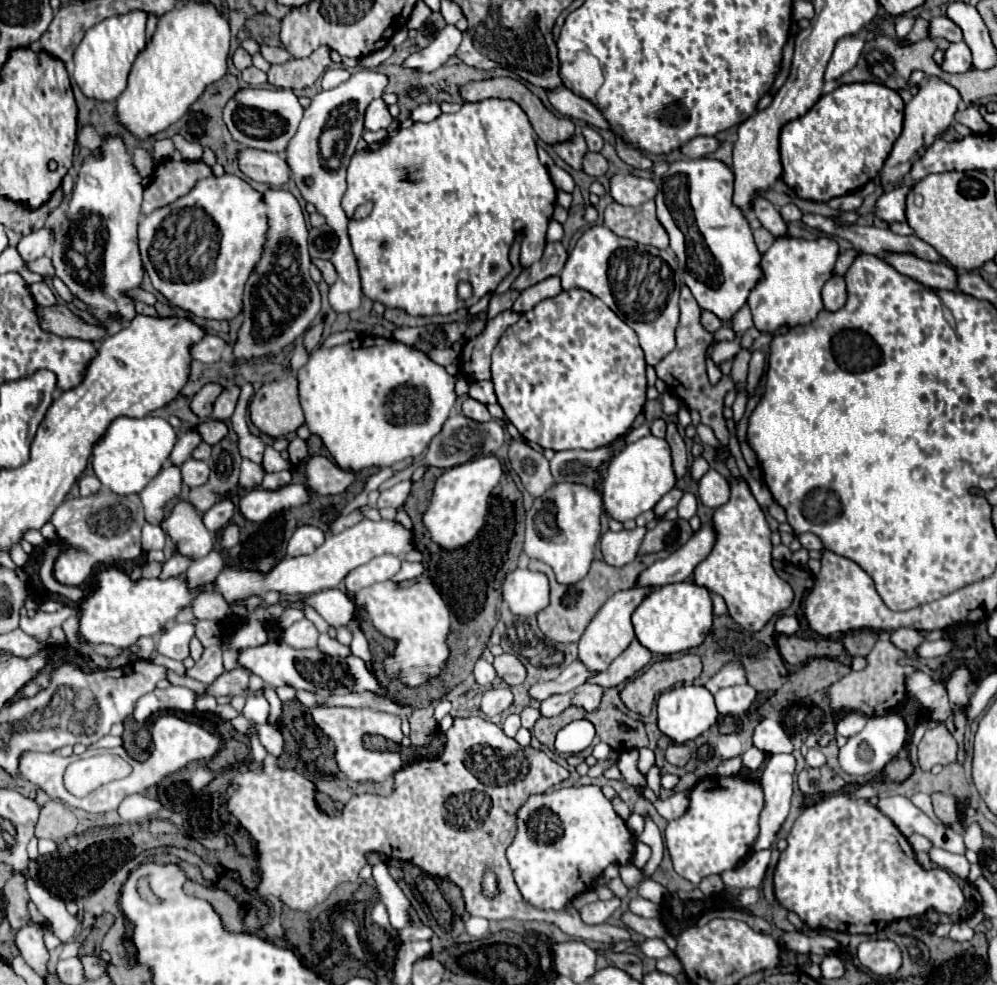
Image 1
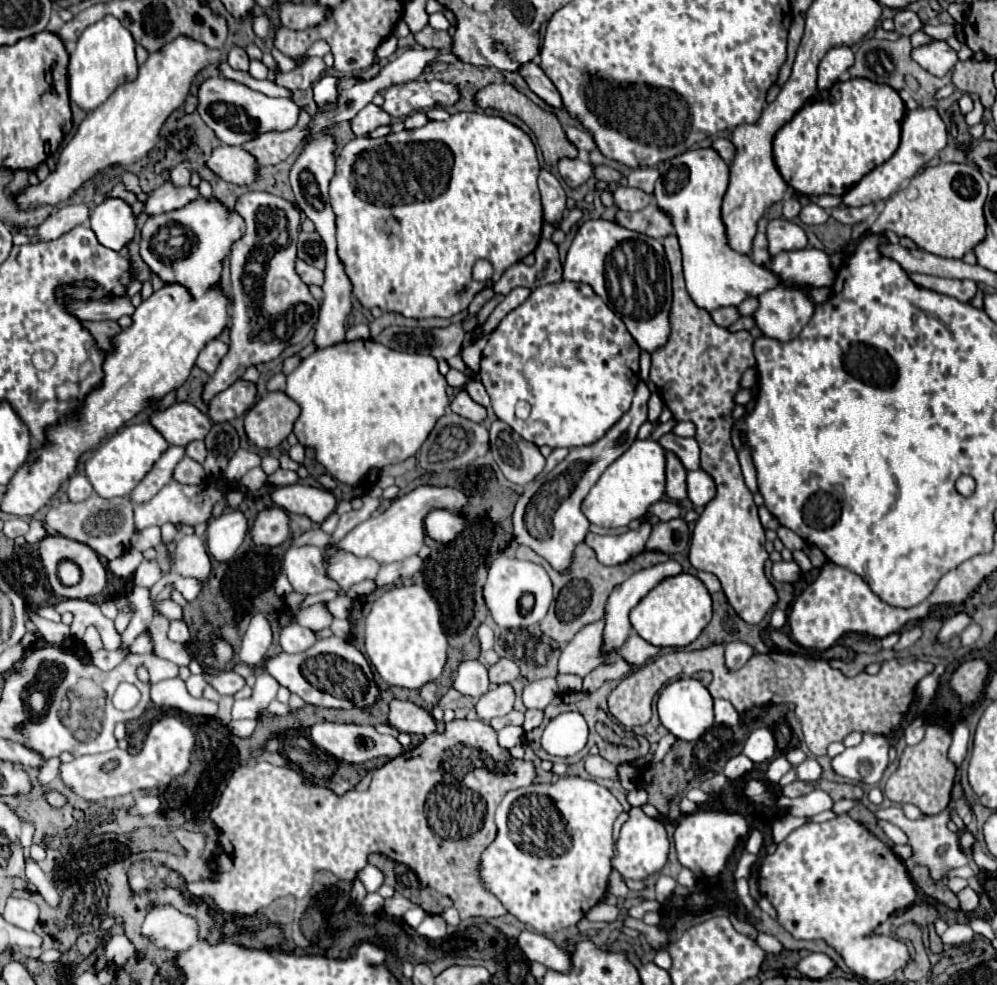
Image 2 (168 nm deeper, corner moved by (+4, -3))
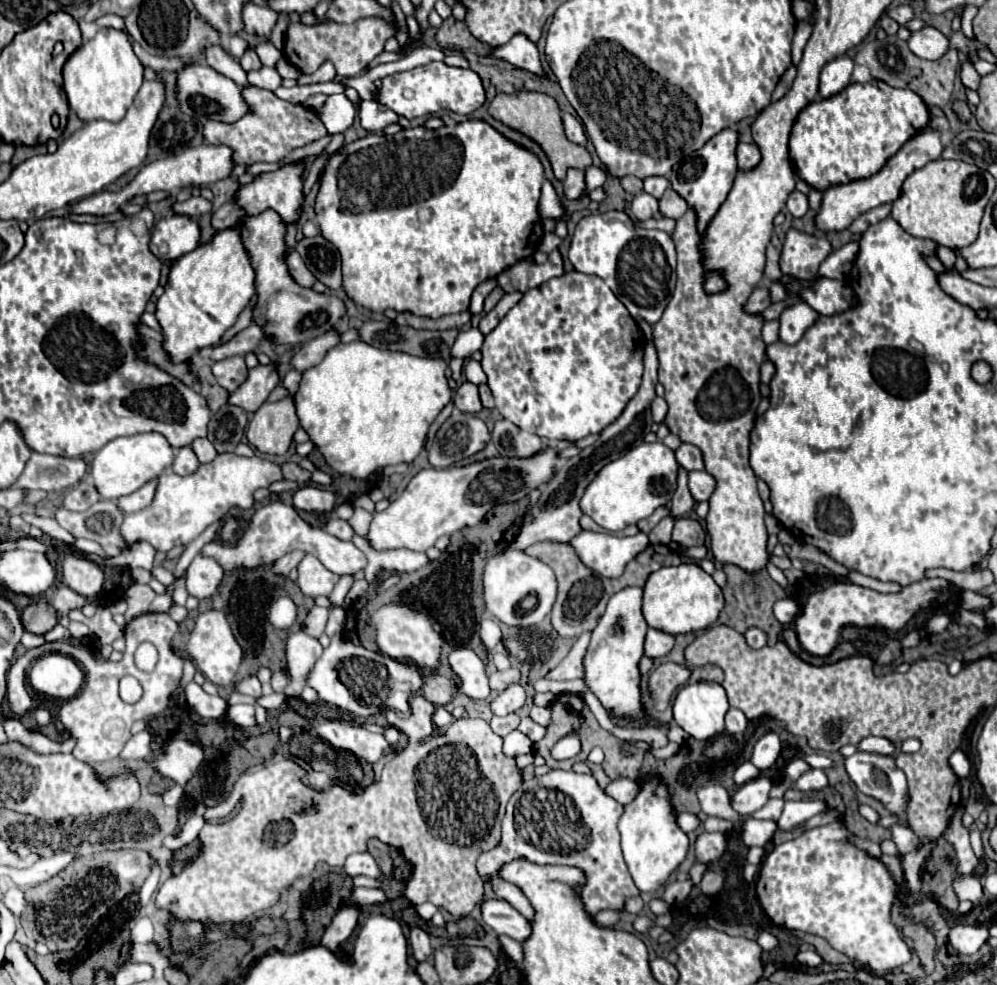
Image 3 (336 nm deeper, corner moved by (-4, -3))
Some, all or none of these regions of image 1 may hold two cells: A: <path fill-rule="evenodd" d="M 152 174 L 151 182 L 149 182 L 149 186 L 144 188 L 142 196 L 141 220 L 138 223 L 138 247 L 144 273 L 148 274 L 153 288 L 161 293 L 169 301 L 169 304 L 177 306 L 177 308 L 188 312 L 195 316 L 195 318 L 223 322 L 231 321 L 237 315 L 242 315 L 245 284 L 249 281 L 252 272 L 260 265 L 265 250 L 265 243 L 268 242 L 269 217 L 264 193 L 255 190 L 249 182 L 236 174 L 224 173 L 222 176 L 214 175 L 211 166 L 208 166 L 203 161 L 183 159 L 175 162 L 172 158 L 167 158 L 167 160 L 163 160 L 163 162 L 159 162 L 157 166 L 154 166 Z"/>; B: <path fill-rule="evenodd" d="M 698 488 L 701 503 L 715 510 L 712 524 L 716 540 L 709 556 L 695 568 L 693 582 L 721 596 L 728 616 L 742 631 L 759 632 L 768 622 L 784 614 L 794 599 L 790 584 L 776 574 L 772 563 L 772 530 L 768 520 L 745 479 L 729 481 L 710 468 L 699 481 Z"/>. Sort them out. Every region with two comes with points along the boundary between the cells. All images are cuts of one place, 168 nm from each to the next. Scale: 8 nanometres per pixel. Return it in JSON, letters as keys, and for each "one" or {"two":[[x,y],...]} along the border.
{"A":{"two":[[213,175],[199,179],[183,195],[141,216]]},"B":{"two":[[730,481],[728,499],[725,503],[714,509]]}}

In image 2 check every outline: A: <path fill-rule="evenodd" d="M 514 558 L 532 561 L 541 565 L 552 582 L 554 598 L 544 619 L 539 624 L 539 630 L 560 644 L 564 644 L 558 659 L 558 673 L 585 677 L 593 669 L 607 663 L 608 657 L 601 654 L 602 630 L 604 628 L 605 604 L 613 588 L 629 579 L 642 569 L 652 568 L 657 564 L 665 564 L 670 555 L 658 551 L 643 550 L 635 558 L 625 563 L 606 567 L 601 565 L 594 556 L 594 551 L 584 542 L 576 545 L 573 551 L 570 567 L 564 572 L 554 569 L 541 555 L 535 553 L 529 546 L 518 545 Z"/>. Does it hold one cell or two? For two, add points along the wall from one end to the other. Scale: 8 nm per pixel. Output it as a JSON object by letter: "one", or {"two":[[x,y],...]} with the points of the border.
{"A":{"two":[[603,620],[599,619],[583,626],[565,645]]}}

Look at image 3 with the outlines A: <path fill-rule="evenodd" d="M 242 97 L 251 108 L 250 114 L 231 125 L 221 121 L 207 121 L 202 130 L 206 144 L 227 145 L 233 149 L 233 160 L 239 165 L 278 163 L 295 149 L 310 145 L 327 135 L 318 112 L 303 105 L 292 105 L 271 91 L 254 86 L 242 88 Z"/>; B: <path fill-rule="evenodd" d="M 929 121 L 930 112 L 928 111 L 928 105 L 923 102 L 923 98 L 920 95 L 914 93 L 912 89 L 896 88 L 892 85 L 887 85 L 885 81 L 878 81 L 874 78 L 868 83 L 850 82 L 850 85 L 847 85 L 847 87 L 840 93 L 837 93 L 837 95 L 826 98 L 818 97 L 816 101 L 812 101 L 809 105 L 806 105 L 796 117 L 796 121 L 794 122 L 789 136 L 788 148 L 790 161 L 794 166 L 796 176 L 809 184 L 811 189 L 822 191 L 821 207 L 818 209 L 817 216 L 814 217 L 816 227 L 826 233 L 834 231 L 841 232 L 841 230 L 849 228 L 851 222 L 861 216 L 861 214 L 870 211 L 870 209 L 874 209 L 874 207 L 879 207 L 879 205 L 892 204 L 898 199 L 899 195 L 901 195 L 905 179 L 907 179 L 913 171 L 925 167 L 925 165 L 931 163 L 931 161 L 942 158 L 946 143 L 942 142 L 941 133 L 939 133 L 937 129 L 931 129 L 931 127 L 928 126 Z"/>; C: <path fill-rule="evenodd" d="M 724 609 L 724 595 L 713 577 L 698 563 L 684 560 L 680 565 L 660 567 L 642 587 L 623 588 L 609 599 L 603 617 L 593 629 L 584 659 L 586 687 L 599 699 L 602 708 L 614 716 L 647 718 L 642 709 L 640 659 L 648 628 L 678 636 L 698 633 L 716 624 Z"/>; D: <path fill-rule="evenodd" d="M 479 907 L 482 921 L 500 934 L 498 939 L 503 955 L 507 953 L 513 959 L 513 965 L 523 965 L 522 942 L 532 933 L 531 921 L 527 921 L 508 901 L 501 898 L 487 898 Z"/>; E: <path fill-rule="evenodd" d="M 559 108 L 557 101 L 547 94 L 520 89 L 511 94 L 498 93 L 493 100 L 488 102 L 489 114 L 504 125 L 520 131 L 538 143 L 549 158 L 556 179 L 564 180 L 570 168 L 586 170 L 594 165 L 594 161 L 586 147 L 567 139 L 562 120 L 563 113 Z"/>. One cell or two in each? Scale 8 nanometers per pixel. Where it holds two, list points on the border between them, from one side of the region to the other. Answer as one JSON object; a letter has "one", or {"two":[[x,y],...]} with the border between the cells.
{"A":"one","B":{"two":[[927,126],[911,136],[877,172],[865,178],[833,184],[822,192]]},"C":{"two":[[643,588],[641,614],[648,627]]},"D":{"two":[[500,935],[506,934],[521,943]]},"E":"one"}

